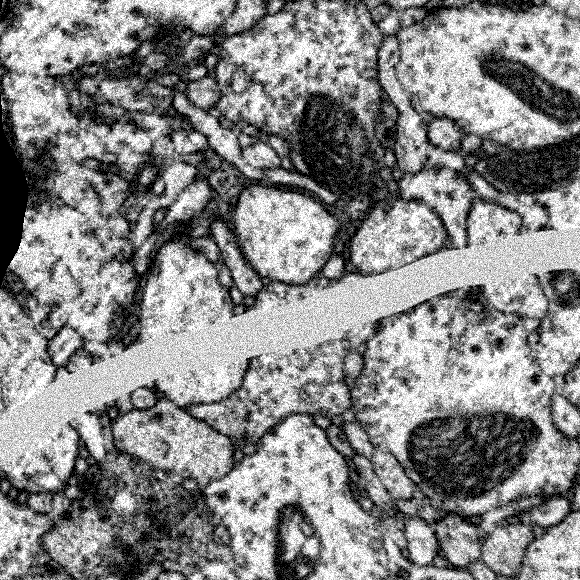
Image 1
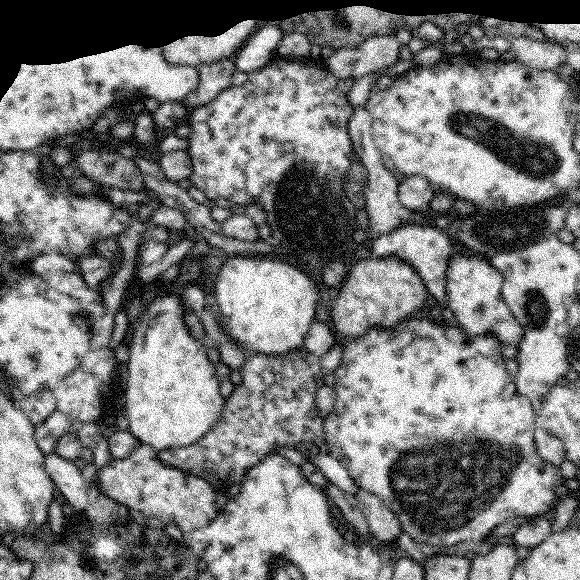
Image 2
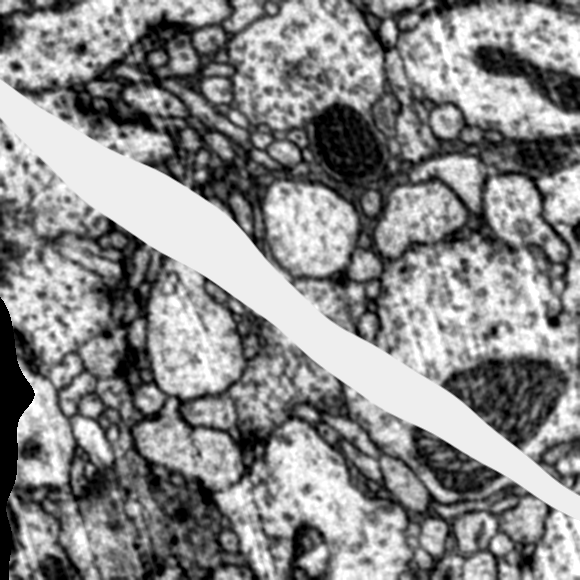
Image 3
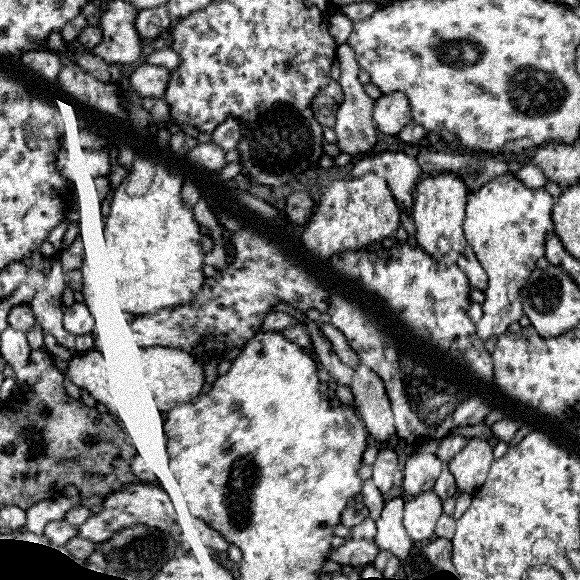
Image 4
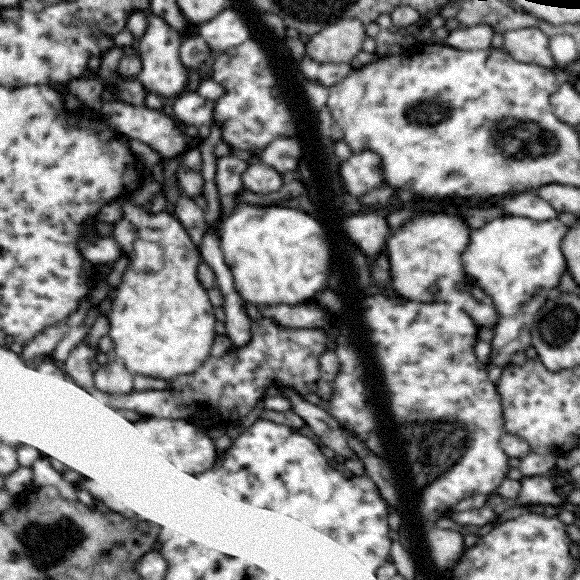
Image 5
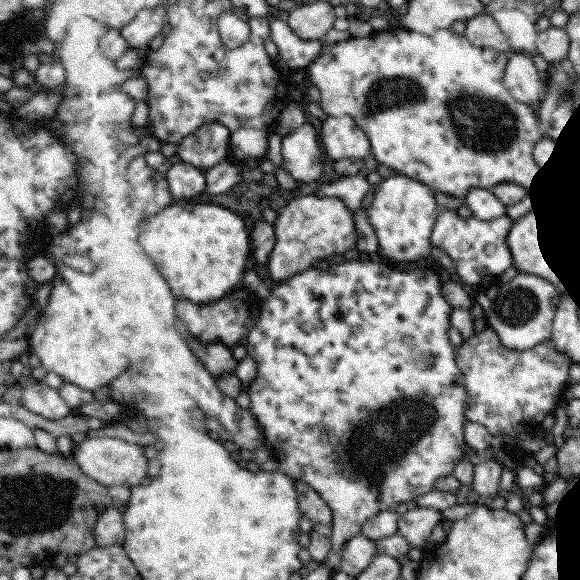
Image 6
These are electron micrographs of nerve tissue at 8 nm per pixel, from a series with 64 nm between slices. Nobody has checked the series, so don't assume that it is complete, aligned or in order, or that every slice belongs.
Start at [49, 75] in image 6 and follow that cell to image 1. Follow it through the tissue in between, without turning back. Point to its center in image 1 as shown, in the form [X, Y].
[158, 61]

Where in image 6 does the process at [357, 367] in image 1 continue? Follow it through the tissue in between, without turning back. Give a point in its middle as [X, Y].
[247, 369]

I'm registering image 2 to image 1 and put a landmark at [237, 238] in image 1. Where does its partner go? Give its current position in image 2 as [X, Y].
[218, 312]

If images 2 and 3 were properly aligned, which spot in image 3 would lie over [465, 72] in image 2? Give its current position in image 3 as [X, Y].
[492, 7]

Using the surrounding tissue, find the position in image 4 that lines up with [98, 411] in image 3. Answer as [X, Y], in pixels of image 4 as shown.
[30, 326]

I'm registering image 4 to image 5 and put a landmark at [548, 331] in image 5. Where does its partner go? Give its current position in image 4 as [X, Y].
[536, 298]

